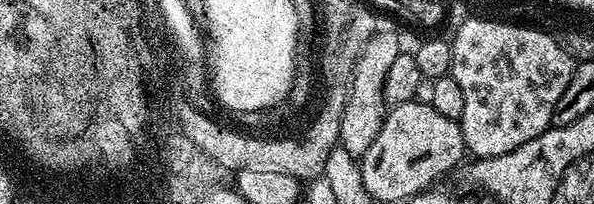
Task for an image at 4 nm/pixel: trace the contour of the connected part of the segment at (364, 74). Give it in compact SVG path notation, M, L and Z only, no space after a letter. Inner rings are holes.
M384 27L373 34L362 47L362 51L354 63L346 111L342 111L339 143L339 146L345 148L354 158L363 157L370 147L370 143L374 143L374 135L378 135L378 131L382 127L386 112L384 104L386 71L390 69L390 63L394 63L394 59L398 59L400 52L402 52L402 45L400 45L399 35L391 33Z

